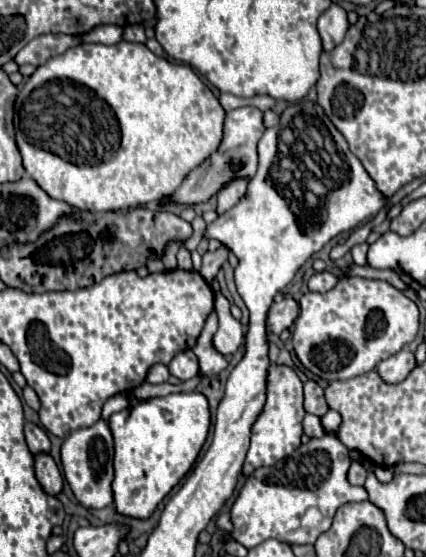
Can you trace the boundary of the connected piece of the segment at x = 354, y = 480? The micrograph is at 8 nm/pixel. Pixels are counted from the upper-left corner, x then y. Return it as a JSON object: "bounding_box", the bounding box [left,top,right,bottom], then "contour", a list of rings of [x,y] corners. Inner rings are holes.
{"bounding_box":[348,463,366,485],"contour":[[[352,463],[350,471],[348,471],[348,483],[352,483],[352,485],[364,485],[364,479],[366,479],[364,467],[360,463]]]}

